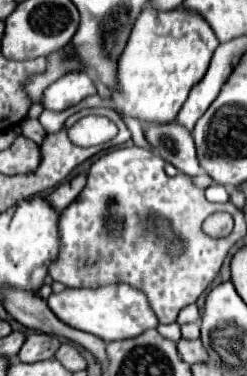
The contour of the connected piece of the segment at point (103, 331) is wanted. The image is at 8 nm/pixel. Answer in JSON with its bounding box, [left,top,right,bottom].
[47,284,159,342]

